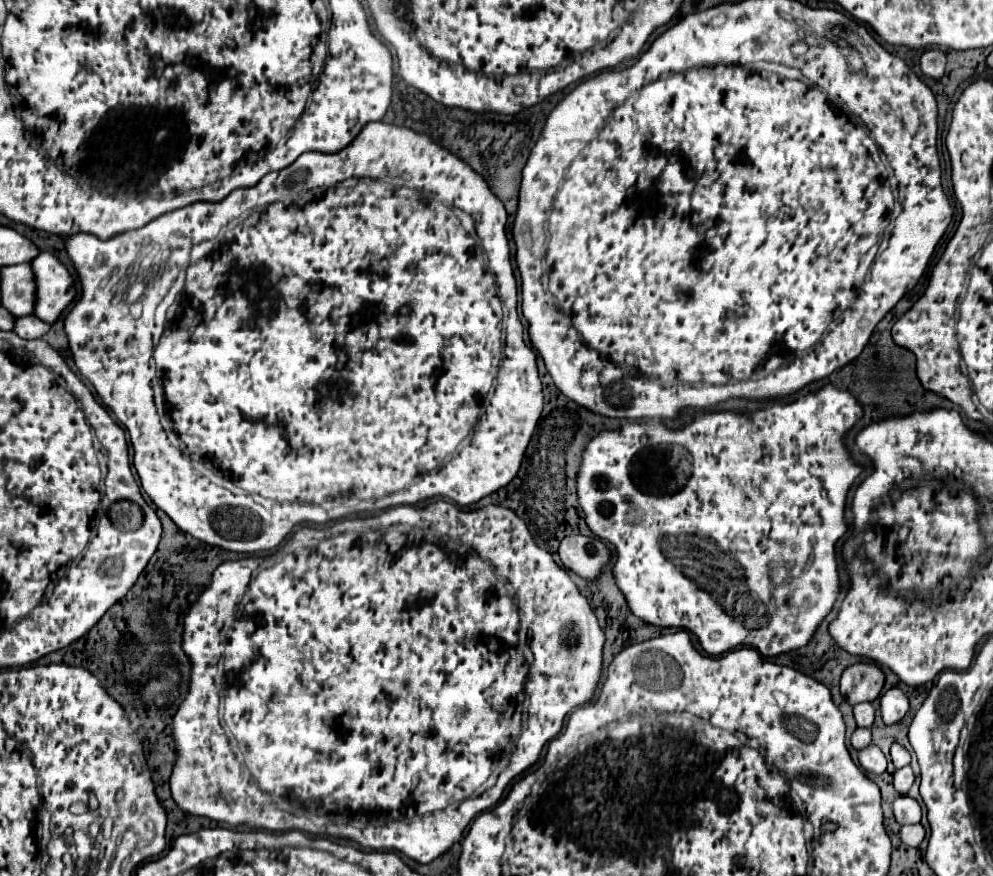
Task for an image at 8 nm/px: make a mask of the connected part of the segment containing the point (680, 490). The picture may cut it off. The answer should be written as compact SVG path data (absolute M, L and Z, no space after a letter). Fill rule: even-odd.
M829 384L817 394L807 394L791 404L773 404L757 412L699 414L681 430L669 430L659 420L627 420L619 430L605 430L595 436L583 452L583 462L577 474L579 504L593 534L597 534L615 548L617 558L613 560L611 570L615 572L617 586L623 590L631 612L637 618L655 626L673 626L695 632L703 650L711 656L721 656L723 652L737 646L751 646L763 656L777 656L779 652L789 652L805 646L811 640L817 624L833 608L833 602L839 592L835 544L847 532L847 522L843 518L847 490L861 474L861 468L851 460L843 446L843 434L861 418L861 414L863 410L851 394L837 390Z

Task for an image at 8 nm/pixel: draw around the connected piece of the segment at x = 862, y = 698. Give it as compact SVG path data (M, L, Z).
M857 662L843 672L841 694L845 702L849 702L851 706L861 702L873 702L879 696L883 682L885 682L885 676L875 664Z

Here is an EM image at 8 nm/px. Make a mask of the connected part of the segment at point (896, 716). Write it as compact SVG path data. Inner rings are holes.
M889 688L881 696L881 716L885 724L895 724L899 722L909 710L907 696L899 688Z

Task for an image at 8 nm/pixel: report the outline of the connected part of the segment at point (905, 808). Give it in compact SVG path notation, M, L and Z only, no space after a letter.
M899 796L893 802L893 814L897 818L897 822L903 824L919 824L921 820L921 806L917 804L917 800L909 798L909 796Z

